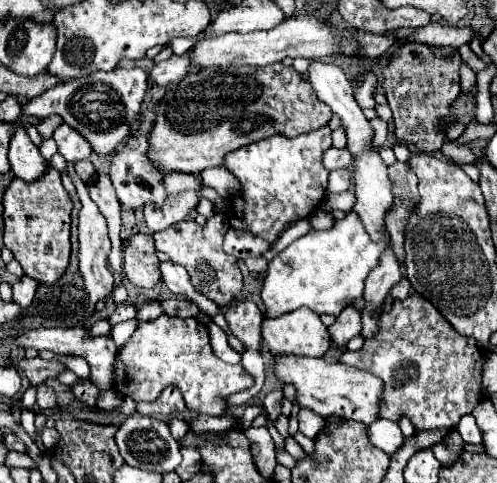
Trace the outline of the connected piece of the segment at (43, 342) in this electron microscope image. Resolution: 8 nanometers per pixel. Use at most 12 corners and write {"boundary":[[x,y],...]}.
{"boundary":[[86,327],[32,329],[18,347],[82,357],[90,381],[108,383],[118,347]]}

